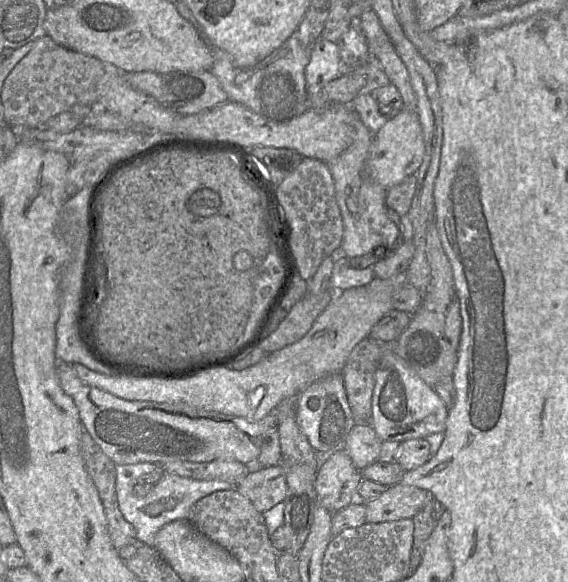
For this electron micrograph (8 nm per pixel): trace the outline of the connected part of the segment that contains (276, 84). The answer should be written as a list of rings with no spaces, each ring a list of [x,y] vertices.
[[[296,31],[276,50],[253,67],[235,66],[231,55],[217,47],[212,47],[214,63],[209,70],[220,82],[229,101],[237,102],[250,110],[275,122],[288,121],[309,109],[304,70],[310,61],[311,47],[303,46],[296,37]]]

